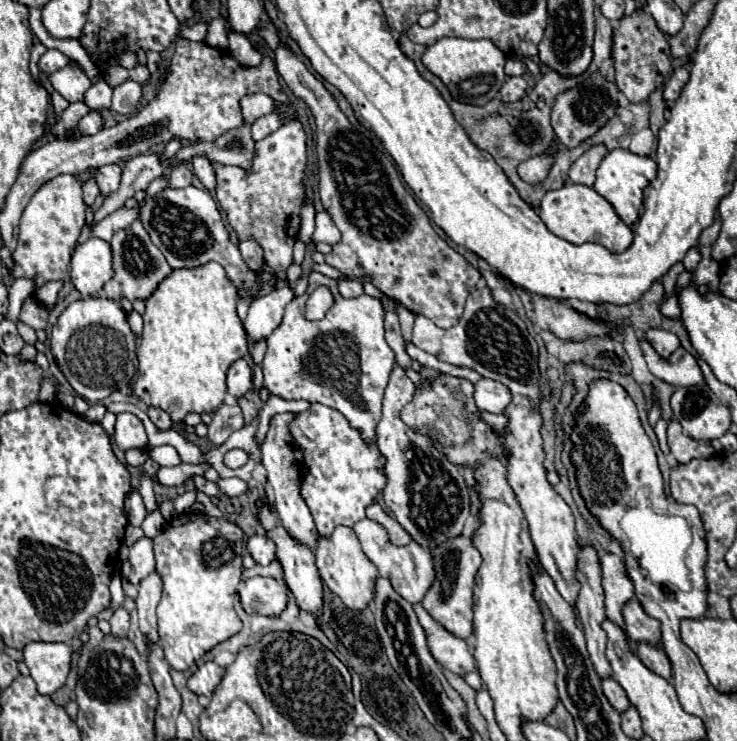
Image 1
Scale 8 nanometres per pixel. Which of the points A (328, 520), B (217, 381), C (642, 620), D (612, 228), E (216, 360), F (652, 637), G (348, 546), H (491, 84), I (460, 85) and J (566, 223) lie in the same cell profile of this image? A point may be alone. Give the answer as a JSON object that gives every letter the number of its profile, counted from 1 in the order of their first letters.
{"A":1,"B":2,"C":3,"D":4,"E":2,"F":3,"G":5,"H":6,"I":6,"J":4}

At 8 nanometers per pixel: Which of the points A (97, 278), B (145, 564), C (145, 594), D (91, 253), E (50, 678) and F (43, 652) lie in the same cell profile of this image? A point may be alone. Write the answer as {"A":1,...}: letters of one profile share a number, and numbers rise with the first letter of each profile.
{"A":1,"B":2,"C":3,"D":1,"E":4,"F":4}

